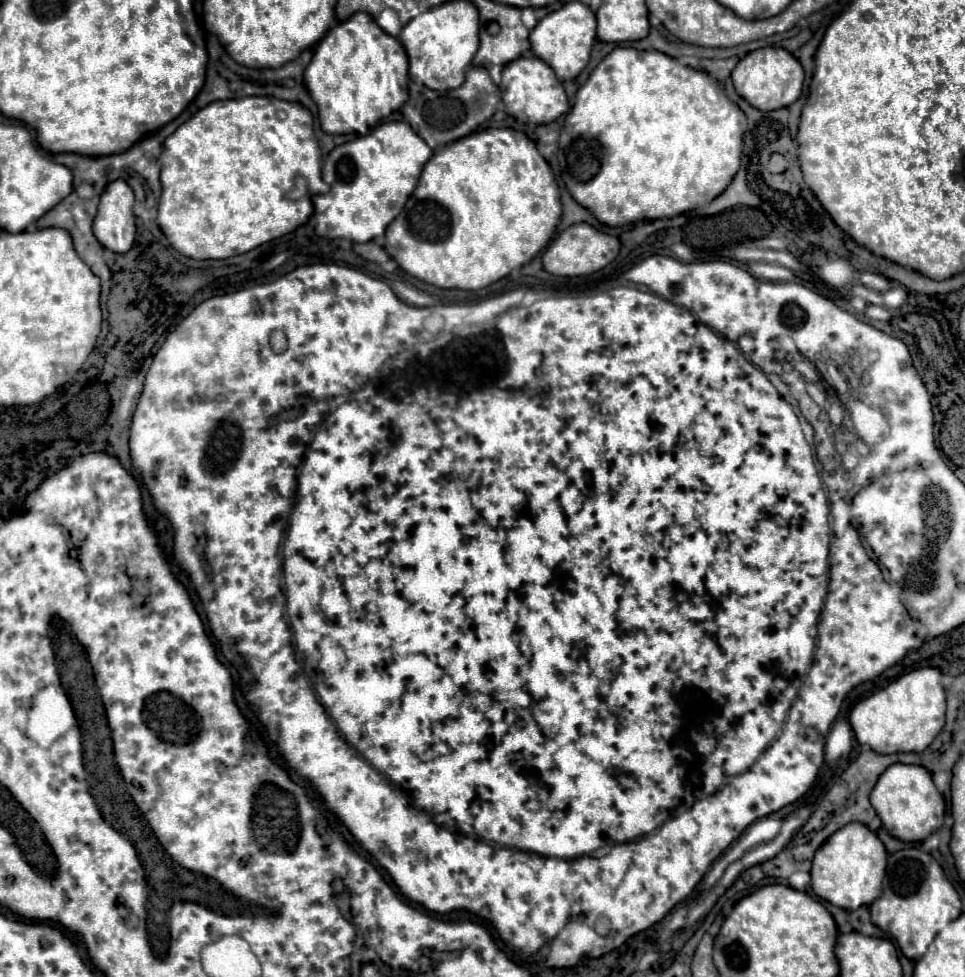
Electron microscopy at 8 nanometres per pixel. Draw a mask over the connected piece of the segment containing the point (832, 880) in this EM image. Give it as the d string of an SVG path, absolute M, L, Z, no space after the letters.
M851 822L839 828L829 840L815 852L813 868L811 868L811 888L813 892L831 902L833 906L845 910L857 910L859 906L867 906L881 894L881 882L885 878L887 866L887 850L879 836L869 830L865 824Z

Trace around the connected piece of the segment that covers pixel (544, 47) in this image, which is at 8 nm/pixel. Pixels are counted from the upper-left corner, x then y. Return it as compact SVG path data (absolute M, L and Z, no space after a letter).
M569 2L557 12L551 12L543 20L539 20L529 34L529 42L535 56L547 62L561 82L567 82L577 78L581 70L587 66L595 42L595 28L597 28L597 20L591 8L583 2Z

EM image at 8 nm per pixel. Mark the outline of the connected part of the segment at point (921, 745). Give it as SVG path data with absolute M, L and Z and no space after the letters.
M939 668L911 670L861 700L849 716L857 740L881 754L897 750L923 752L945 724L945 688L941 676Z

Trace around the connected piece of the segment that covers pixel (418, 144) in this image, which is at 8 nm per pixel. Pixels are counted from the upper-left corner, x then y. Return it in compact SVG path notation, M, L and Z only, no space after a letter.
M383 122L371 134L359 136L353 142L341 144L335 150L331 150L323 166L323 180L331 186L331 190L327 194L313 196L315 220L317 220L315 232L319 236L345 238L351 242L369 242L385 234L385 228L393 222L393 218L397 218L407 198L415 190L421 170L431 158L431 154L433 154L431 148L425 146L423 138L415 134L407 122Z

